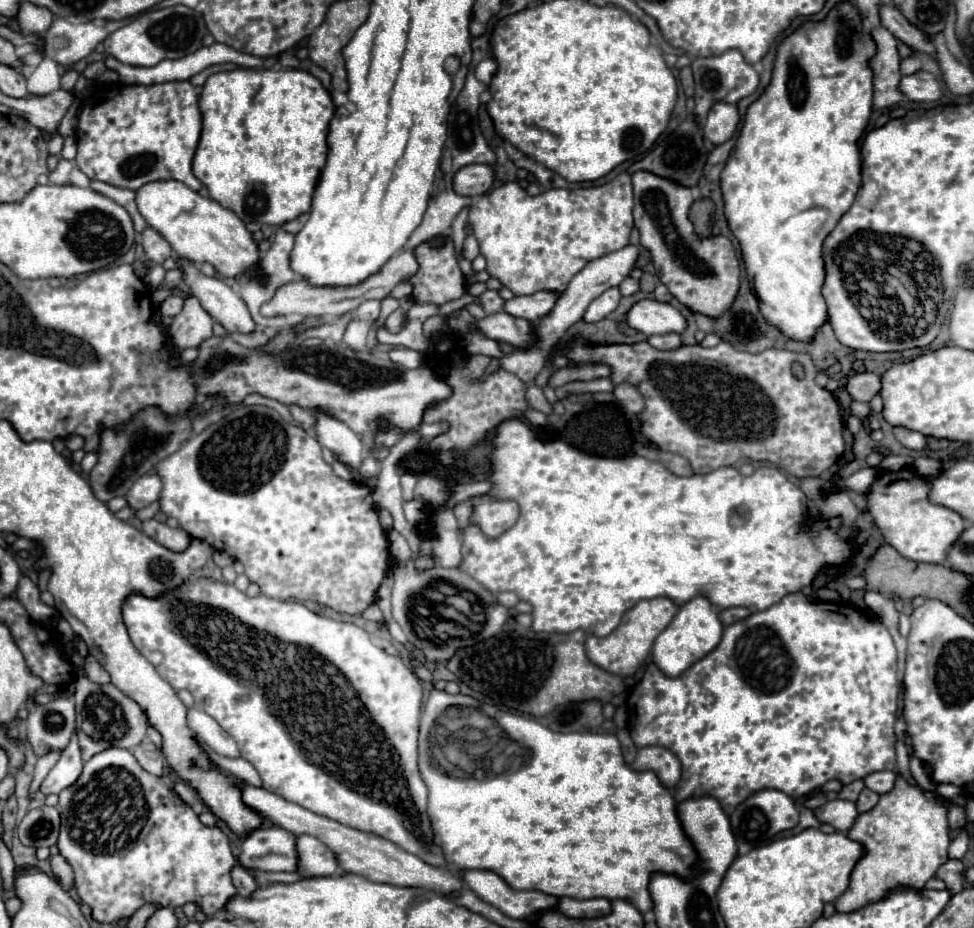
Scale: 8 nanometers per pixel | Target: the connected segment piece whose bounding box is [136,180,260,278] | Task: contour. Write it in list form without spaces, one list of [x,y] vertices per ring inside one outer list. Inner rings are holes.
[[[168,180],[142,186],[136,192],[136,202],[144,220],[170,242],[178,256],[190,262],[208,262],[224,278],[236,278],[244,272],[258,272],[260,250],[256,240],[234,212],[210,196],[194,192],[178,180]]]

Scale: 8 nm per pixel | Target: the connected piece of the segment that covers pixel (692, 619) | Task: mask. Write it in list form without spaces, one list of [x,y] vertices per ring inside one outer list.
[[[696,596],[678,610],[668,628],[654,640],[652,660],[662,672],[666,672],[666,676],[680,676],[690,664],[698,662],[720,644],[722,632],[724,624],[718,618],[718,610],[710,604],[706,596]]]

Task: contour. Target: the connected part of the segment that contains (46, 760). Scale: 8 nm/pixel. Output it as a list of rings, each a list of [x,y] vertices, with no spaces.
[[[48,752],[46,756],[38,758],[38,762],[36,762],[36,770],[34,770],[34,780],[32,780],[32,784],[30,784],[30,792],[28,792],[28,798],[30,798],[30,800],[32,800],[34,794],[38,792],[42,780],[44,780],[46,774],[50,772],[50,768],[58,762],[58,756],[60,756],[60,752]]]

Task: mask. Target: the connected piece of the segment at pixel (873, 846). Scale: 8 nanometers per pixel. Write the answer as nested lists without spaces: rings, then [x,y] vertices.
[[[898,776],[892,792],[880,796],[874,810],[864,812],[850,828],[848,836],[866,846],[866,856],[854,866],[850,888],[834,902],[836,912],[856,912],[866,904],[880,902],[888,890],[908,886],[922,890],[924,884],[948,862],[948,820],[938,794],[922,792]]]

